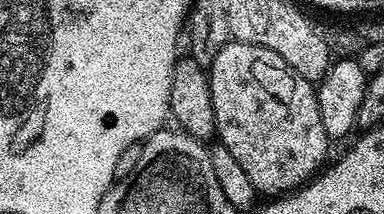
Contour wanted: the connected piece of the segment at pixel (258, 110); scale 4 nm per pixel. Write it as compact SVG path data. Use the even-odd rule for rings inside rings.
M229 42L218 50L218 58L214 58L210 65L208 81L210 94L214 98L219 143L234 154L235 161L242 166L257 193L264 195L265 192L265 197L276 198L294 192L325 167L329 159L330 141L322 127L322 114L318 114L318 98L313 81L302 78L302 74L278 58L274 50L266 50L257 44Z

